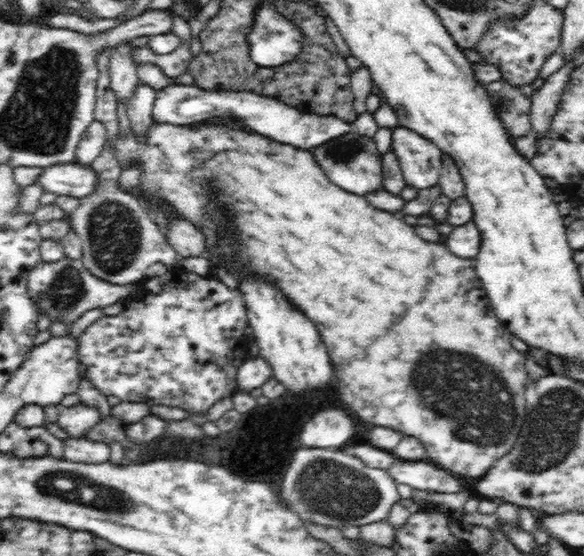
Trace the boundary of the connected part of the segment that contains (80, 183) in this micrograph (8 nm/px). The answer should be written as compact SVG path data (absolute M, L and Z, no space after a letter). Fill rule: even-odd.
M74 161L45 167L35 182L41 183L43 192L81 199L95 190L99 178L93 167Z

